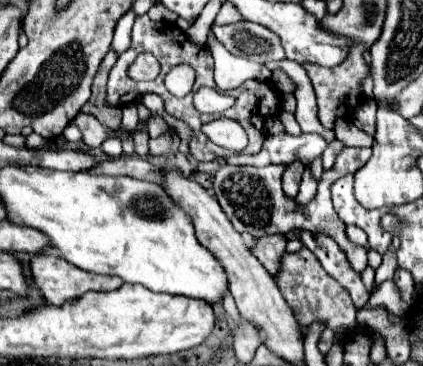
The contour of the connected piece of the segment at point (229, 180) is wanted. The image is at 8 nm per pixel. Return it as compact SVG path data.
M342 148L342 152L336 156L334 166L328 172L324 172L322 178L318 180L318 194L308 206L296 206L296 202L282 192L282 186L280 186L280 178L284 172L282 164L280 166L264 166L264 168L224 164L214 176L216 198L238 232L242 232L242 234L246 232L254 238L260 238L264 234L286 234L292 228L302 228L302 230L326 234L338 242L338 246L344 250L350 266L358 274L362 274L364 268L368 266L366 250L360 246L352 246L352 242L346 238L346 232L344 232L346 226L340 218L336 218L334 206L330 200L330 186L332 186L332 182L336 182L344 174L356 172L358 168L362 168L368 162L370 154L372 154L372 148Z

